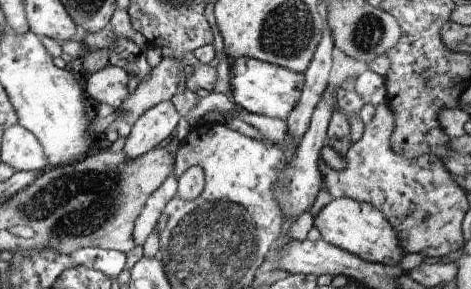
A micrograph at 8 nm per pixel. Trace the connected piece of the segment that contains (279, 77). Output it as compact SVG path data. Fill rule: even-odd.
M250 57L230 59L229 83L233 102L241 109L274 119L286 120L302 95L305 77L285 67Z

